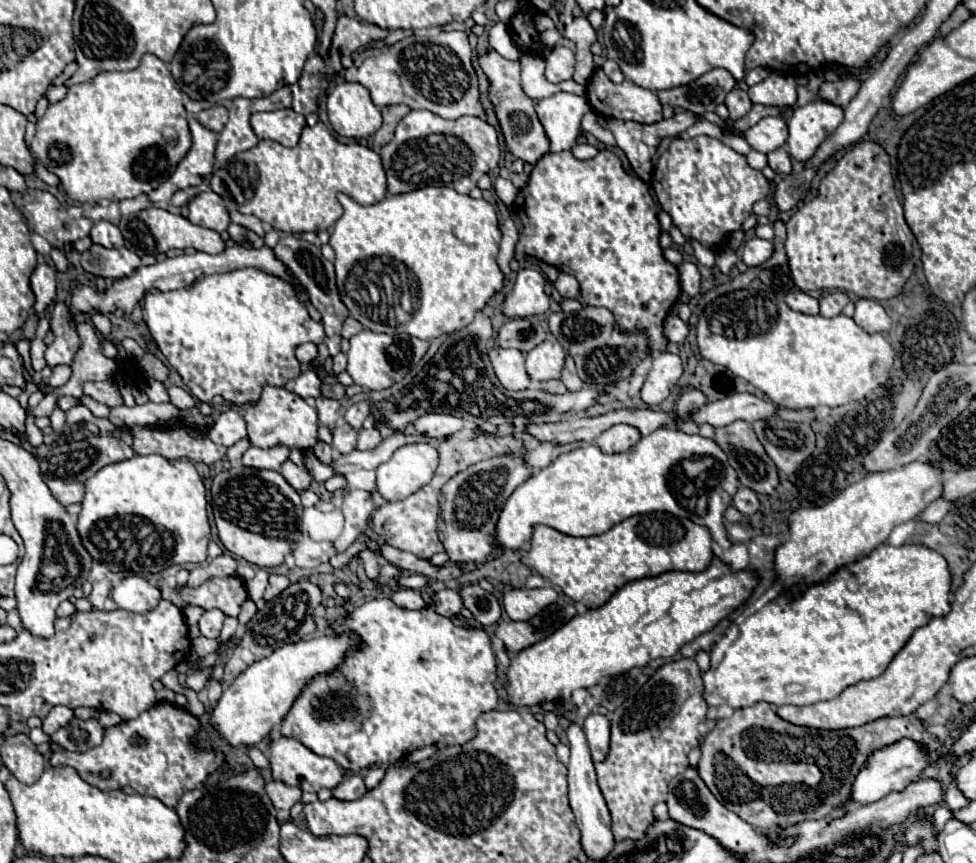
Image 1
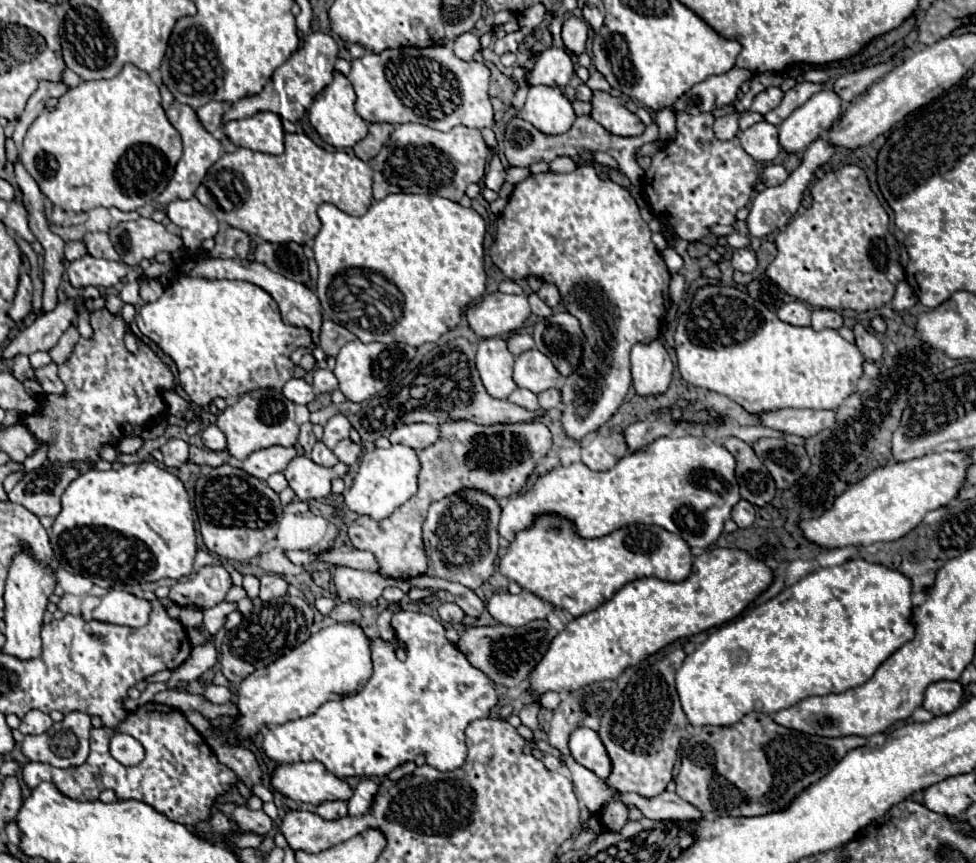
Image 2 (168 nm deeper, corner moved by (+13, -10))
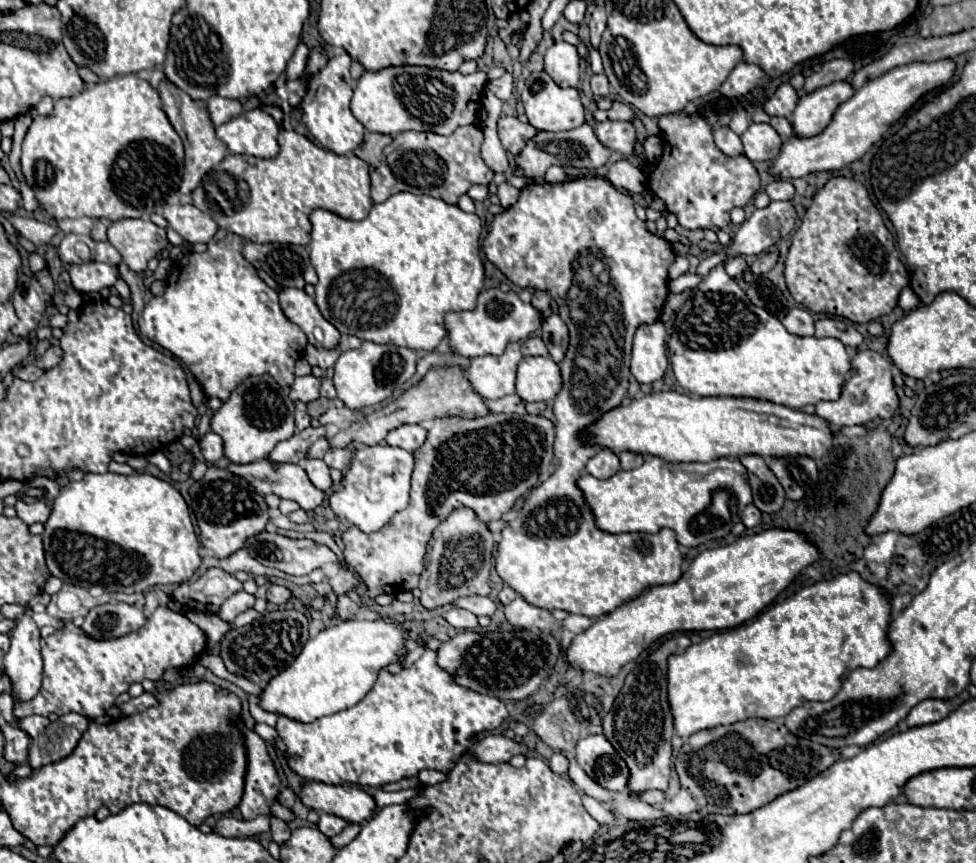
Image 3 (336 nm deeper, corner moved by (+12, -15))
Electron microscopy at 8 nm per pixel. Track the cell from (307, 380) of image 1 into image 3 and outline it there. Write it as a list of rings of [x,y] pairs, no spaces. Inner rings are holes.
[[[313,374],[295,378],[295,384],[291,386],[291,400],[301,400],[301,402],[311,402],[319,398],[319,388],[321,388],[321,378],[315,378]]]

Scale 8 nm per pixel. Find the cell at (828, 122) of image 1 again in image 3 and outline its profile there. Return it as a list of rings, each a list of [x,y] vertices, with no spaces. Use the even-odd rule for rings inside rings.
[[[837,80],[829,86],[807,92],[799,98],[799,104],[791,118],[795,132],[799,132],[799,136],[811,136],[811,132],[821,132],[823,124],[831,120],[831,112],[835,112],[835,108],[853,94],[855,90],[847,80]]]

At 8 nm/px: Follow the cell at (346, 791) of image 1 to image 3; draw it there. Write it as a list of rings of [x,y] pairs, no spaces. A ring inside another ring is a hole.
[[[321,814],[321,820],[319,820],[319,830],[327,836],[327,838],[331,838],[331,836],[335,836],[335,834],[339,834],[345,826],[347,826],[347,822],[343,820],[343,818],[339,818],[339,816],[333,816],[333,814]]]

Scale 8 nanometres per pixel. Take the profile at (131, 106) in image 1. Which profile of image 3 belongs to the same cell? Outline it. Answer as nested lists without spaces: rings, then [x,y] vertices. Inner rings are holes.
[[[127,74],[127,76],[117,76],[113,80],[107,82],[99,82],[99,84],[91,84],[87,86],[79,96],[73,98],[61,98],[55,102],[55,108],[49,116],[35,116],[25,140],[23,140],[23,154],[21,154],[21,170],[23,170],[23,178],[29,184],[29,188],[35,192],[35,198],[39,200],[39,204],[47,210],[47,214],[51,214],[55,220],[61,218],[107,218],[111,222],[117,222],[121,218],[147,218],[153,212],[157,212],[161,206],[165,206],[165,202],[177,192],[177,188],[181,186],[181,178],[183,178],[183,142],[179,138],[179,134],[173,130],[173,126],[169,124],[163,108],[161,108],[161,98],[157,94],[155,88],[151,88],[151,84],[135,74]]]

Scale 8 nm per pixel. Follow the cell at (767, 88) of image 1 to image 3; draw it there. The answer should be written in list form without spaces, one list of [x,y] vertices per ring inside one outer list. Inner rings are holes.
[[[781,84],[777,88],[777,92],[765,102],[765,112],[769,116],[783,116],[783,118],[789,118],[797,106],[797,90],[791,86],[791,84]]]

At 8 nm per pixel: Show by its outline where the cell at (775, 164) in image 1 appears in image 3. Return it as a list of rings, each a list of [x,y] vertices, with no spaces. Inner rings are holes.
[[[773,180],[767,184],[765,192],[771,200],[793,200],[795,186],[789,180]]]

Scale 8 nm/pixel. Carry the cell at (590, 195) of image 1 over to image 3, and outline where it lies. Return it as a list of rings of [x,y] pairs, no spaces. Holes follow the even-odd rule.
[[[581,178],[581,180],[571,180],[571,182],[561,182],[561,184],[549,184],[549,182],[533,182],[533,184],[527,184],[523,190],[521,190],[521,198],[517,200],[517,204],[513,204],[511,208],[503,210],[501,214],[497,214],[491,222],[491,228],[489,228],[489,234],[487,238],[483,240],[483,250],[485,250],[485,256],[517,286],[521,288],[535,288],[535,290],[545,290],[551,294],[551,298],[557,302],[559,306],[559,316],[563,318],[563,322],[567,324],[569,328],[569,348],[567,348],[567,354],[563,358],[563,362],[559,364],[561,366],[561,374],[563,374],[563,388],[561,392],[557,394],[555,398],[555,428],[557,428],[557,438],[555,438],[555,460],[557,460],[557,470],[545,480],[541,482],[539,486],[535,486],[531,490],[531,494],[525,498],[519,514],[515,520],[507,522],[505,528],[501,530],[501,542],[497,544],[497,558],[495,558],[495,570],[497,574],[501,576],[501,580],[511,586],[521,598],[525,598],[529,604],[533,606],[539,606],[539,608],[545,608],[545,610],[565,610],[565,612],[571,612],[571,614],[583,614],[583,616],[591,616],[591,618],[597,618],[597,616],[603,616],[603,614],[609,614],[613,612],[615,608],[619,608],[621,604],[641,596],[647,588],[651,586],[659,586],[659,584],[671,584],[675,580],[679,580],[681,576],[681,564],[683,564],[683,554],[679,552],[679,544],[675,540],[675,532],[671,532],[669,528],[661,528],[657,534],[609,534],[609,532],[603,532],[597,528],[595,524],[595,518],[591,514],[587,514],[589,504],[585,502],[585,496],[581,492],[581,488],[577,486],[577,480],[579,476],[583,474],[583,468],[587,464],[587,460],[591,456],[597,454],[597,448],[591,446],[591,444],[585,444],[579,440],[579,430],[587,428],[587,424],[595,422],[603,412],[615,408],[621,404],[621,400],[625,398],[627,394],[627,386],[629,386],[629,360],[631,360],[631,340],[633,340],[633,334],[635,334],[635,328],[643,322],[651,322],[651,320],[657,320],[659,314],[661,314],[661,308],[665,304],[665,298],[669,294],[669,288],[667,288],[667,270],[669,266],[675,262],[677,254],[673,252],[673,246],[665,240],[665,238],[659,238],[655,234],[651,234],[647,228],[645,228],[645,222],[637,218],[635,214],[635,208],[633,208],[633,200],[629,194],[623,194],[619,192],[609,180],[605,178]]]

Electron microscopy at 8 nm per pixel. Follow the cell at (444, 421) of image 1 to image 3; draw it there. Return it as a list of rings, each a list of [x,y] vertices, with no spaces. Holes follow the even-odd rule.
[[[405,424],[405,426],[399,426],[399,428],[391,430],[387,434],[385,442],[389,446],[399,446],[399,448],[403,448],[407,452],[413,452],[423,444],[425,438],[427,438],[427,430],[425,428],[421,428],[419,424]]]

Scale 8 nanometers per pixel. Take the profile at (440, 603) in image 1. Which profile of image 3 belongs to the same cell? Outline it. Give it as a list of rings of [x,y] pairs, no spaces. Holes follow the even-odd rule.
[[[449,608],[445,612],[445,620],[455,626],[455,628],[465,628],[465,630],[477,630],[479,628],[479,622],[477,622],[477,616],[463,610],[463,608]]]

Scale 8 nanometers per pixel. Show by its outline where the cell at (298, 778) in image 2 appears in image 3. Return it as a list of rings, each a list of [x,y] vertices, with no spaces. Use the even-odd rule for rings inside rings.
[[[309,782],[301,790],[301,800],[317,812],[327,812],[355,824],[367,822],[377,810],[373,796],[351,784],[333,786],[323,782]]]

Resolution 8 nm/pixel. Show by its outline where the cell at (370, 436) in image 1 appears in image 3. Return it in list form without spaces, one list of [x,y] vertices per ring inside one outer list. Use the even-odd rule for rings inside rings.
[[[331,448],[323,462],[329,466],[329,468],[337,468],[337,470],[347,470],[347,464],[351,464],[351,452],[345,450],[345,448]]]

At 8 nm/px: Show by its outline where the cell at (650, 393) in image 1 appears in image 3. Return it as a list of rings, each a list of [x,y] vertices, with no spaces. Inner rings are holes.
[[[655,320],[651,324],[641,324],[633,338],[631,374],[639,384],[651,384],[663,378],[667,366],[663,322]]]

